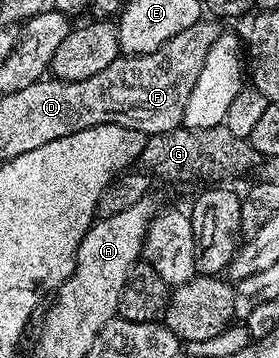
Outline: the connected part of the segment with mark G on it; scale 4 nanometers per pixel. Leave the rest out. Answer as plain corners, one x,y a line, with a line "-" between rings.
222,124
220,126
215,126
207,128
206,130
191,130
186,128
178,128
176,130
168,130
162,134
150,134
145,139
145,147
143,152
138,156
136,160
136,165
140,167
142,171
146,174
152,176
154,179
162,178
165,182
189,182
192,178
225,178
228,174
245,174
248,170
253,170
256,168
258,162
259,166
259,155
255,152
255,148
244,138
235,136
230,132
226,125

